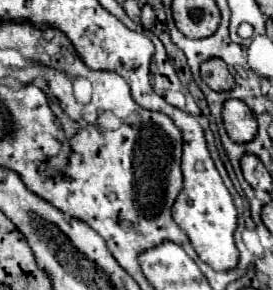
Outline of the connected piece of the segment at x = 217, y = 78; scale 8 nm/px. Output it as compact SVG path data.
M207 59L201 63L201 77L213 91L231 91L235 79L221 59Z

